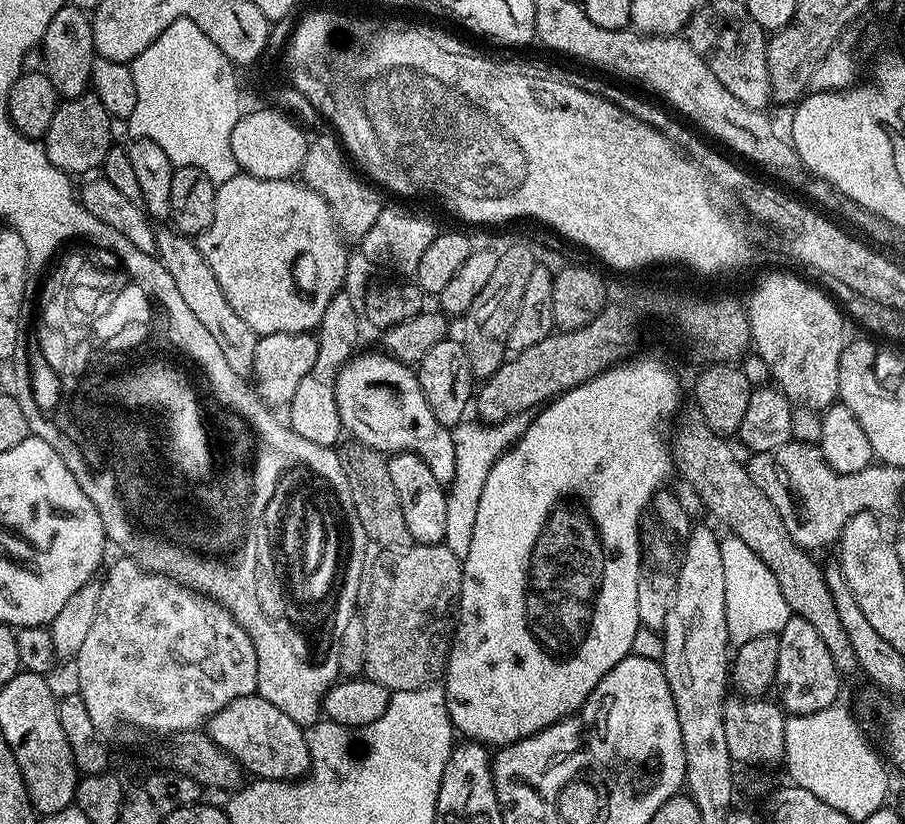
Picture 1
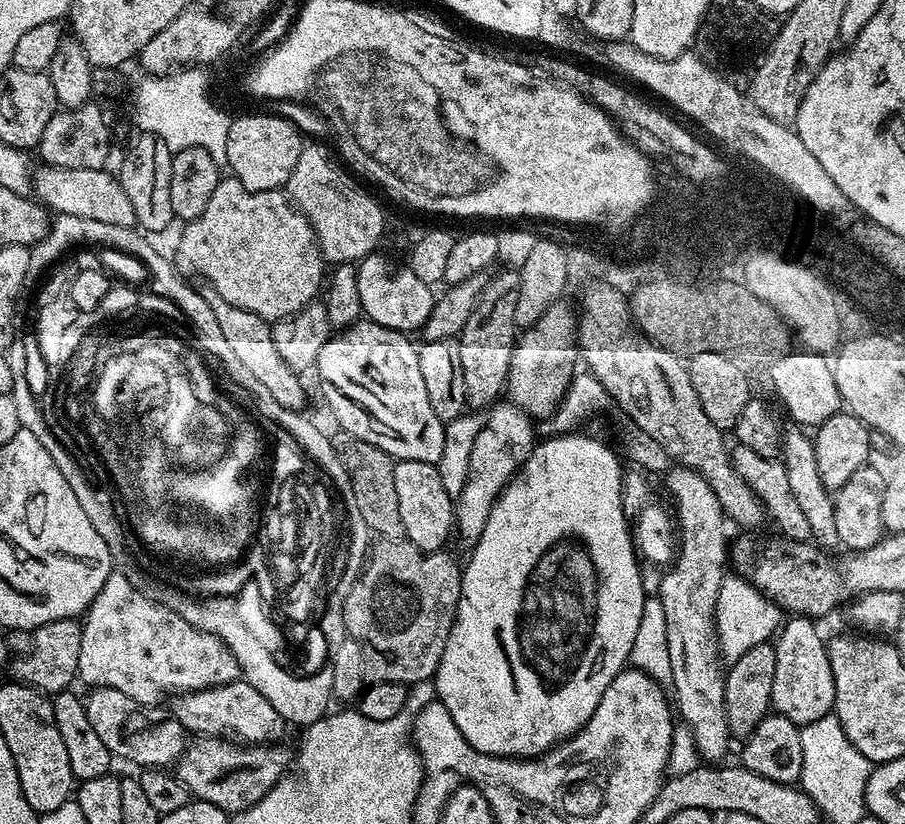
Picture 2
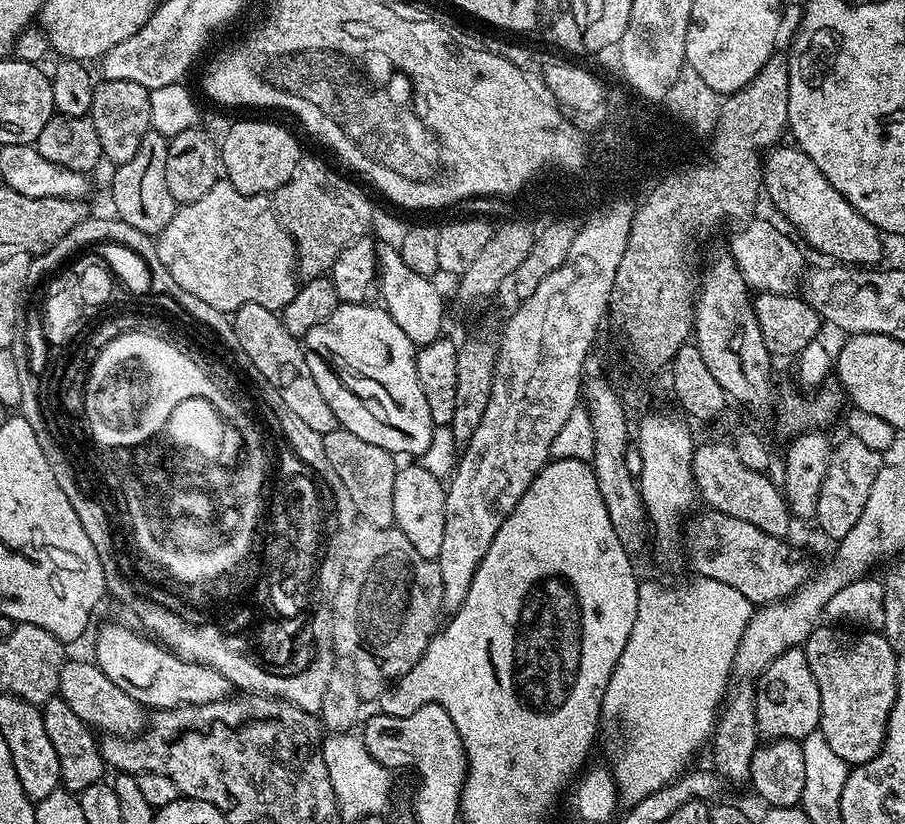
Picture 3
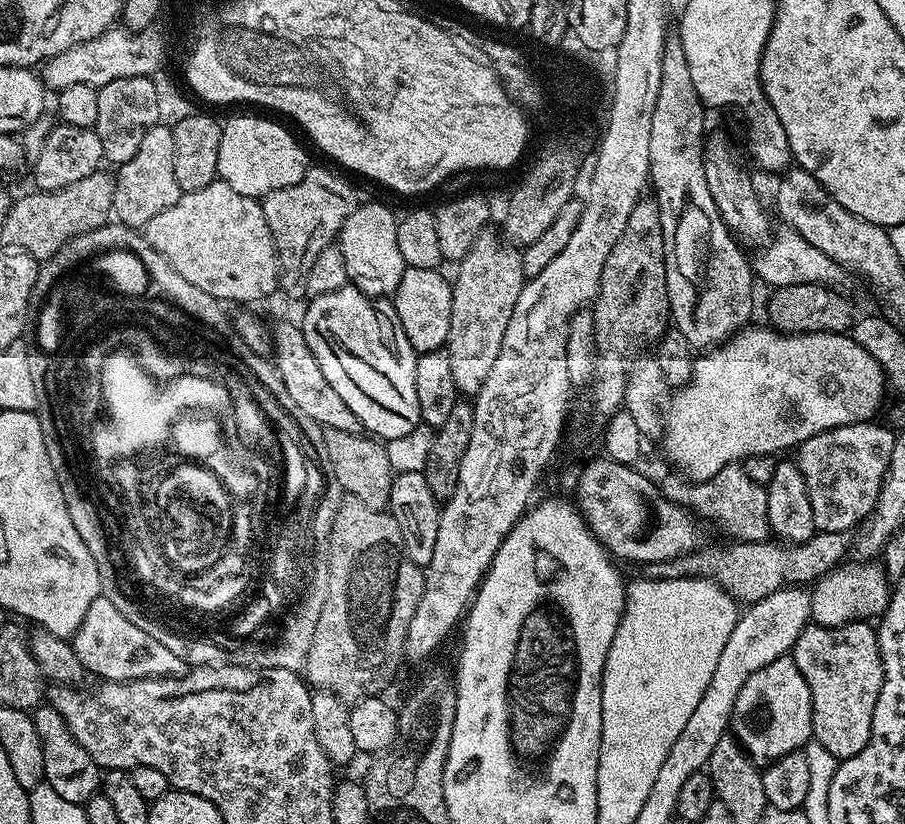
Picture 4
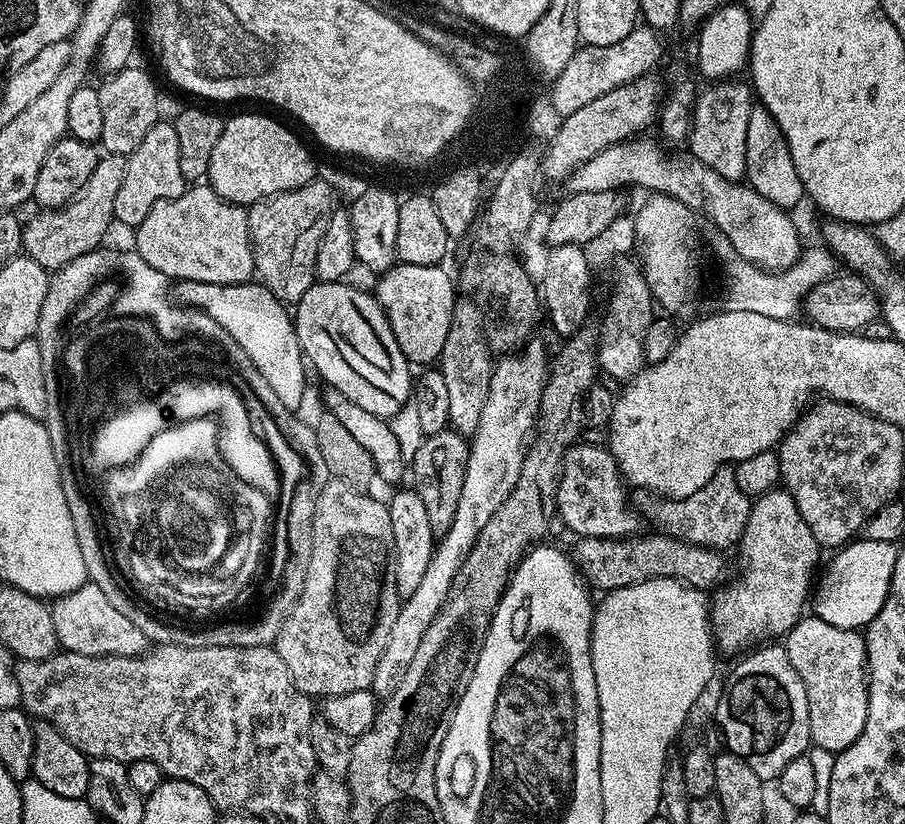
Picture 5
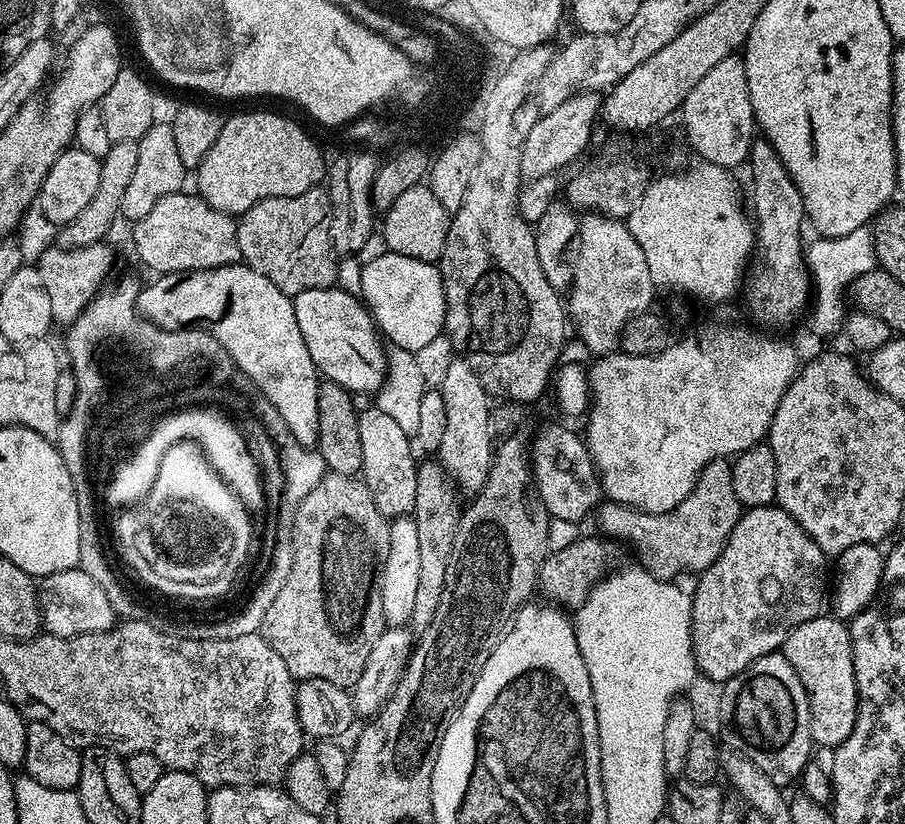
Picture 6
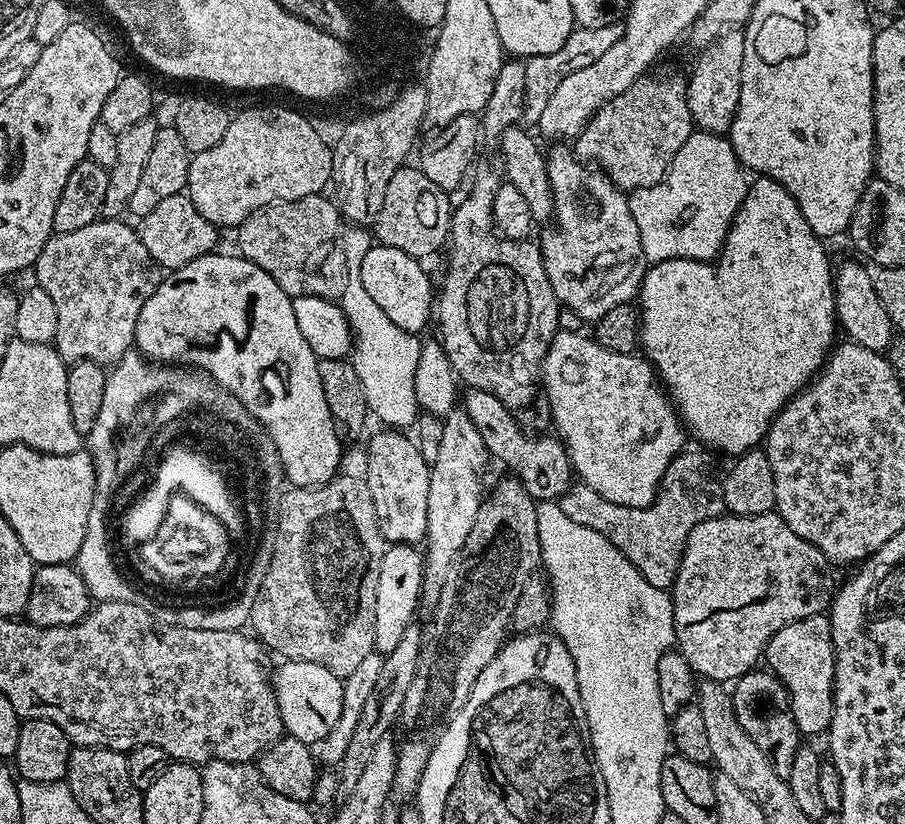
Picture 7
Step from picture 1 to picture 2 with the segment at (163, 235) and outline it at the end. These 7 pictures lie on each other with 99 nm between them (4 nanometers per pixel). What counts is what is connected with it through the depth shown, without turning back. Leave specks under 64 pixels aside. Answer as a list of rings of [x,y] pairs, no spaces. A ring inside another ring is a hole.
[[[204,286],[199,289],[199,292],[210,306],[210,310],[214,310],[214,318],[218,321],[218,327],[226,337],[226,342],[230,345],[232,352],[242,362],[242,366],[246,366],[246,370],[250,370],[250,374],[254,374],[254,378],[258,378],[258,382],[266,386],[266,391],[283,408],[289,408],[291,412],[301,411],[305,407],[303,405],[304,384],[300,381],[301,377],[298,373],[288,367],[282,354],[278,354],[278,346],[274,346],[272,337],[272,324],[250,310],[230,306],[230,302],[222,299],[212,288]]]

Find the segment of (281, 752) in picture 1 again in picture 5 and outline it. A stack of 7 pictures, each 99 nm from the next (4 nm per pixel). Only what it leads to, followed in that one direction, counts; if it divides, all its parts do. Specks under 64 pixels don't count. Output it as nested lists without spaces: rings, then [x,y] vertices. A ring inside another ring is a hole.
[[[91,582],[78,586],[78,590],[70,594],[55,597],[50,607],[54,618],[54,634],[58,634],[58,645],[63,651],[87,656],[139,656],[149,647],[150,642],[144,637],[142,630],[138,630],[138,626],[134,626],[130,618],[125,618],[108,601],[106,594],[102,594],[102,590],[98,590],[98,586],[94,586]]]

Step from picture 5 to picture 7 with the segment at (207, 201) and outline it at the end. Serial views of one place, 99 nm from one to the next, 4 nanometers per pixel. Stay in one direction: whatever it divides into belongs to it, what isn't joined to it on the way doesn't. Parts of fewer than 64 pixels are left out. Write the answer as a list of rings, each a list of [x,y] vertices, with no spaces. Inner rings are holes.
[[[186,194],[166,198],[154,206],[150,214],[139,217],[138,231],[142,246],[146,246],[146,254],[150,254],[153,262],[164,270],[186,266],[186,262],[194,262],[194,258],[206,256],[217,247],[216,225],[198,214],[194,202],[190,202]]]

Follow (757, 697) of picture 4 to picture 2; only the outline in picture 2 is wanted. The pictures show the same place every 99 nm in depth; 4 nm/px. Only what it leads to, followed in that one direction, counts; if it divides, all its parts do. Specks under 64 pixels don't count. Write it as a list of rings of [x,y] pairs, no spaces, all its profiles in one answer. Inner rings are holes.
[[[793,615],[791,618],[783,621],[782,627],[779,629],[778,635],[774,640],[774,647],[776,650],[776,657],[774,658],[774,682],[772,686],[772,708],[775,715],[785,716],[798,726],[809,724],[810,722],[818,722],[818,718],[829,715],[832,712],[832,703],[834,702],[834,680],[833,675],[830,674],[830,660],[828,658],[828,645],[825,637],[820,637],[820,632],[815,628],[813,621],[807,616]]]

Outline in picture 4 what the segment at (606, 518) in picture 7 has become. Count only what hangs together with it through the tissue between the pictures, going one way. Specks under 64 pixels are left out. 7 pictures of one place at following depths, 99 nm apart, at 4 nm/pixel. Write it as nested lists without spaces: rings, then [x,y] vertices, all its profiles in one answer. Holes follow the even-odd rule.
[[[739,463],[727,464],[714,478],[689,482],[679,475],[671,474],[662,483],[666,499],[680,504],[695,514],[701,521],[709,520],[717,524],[733,541],[758,543],[767,541],[770,536],[768,527],[768,489],[763,484],[750,482]]]

